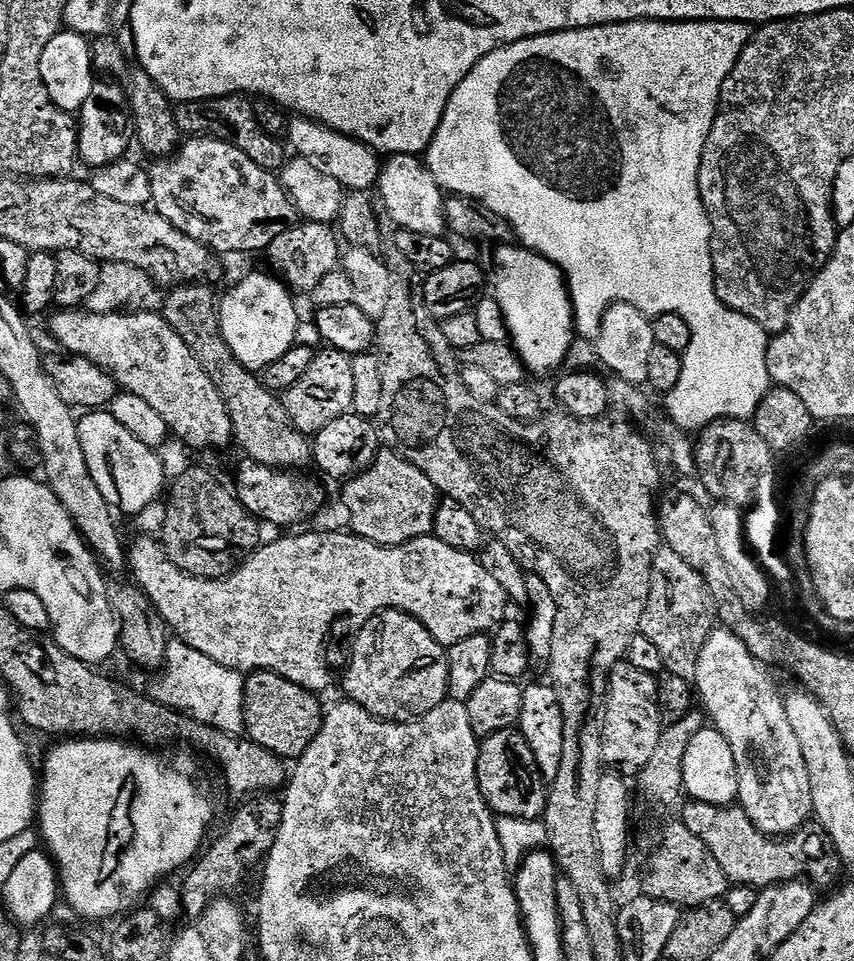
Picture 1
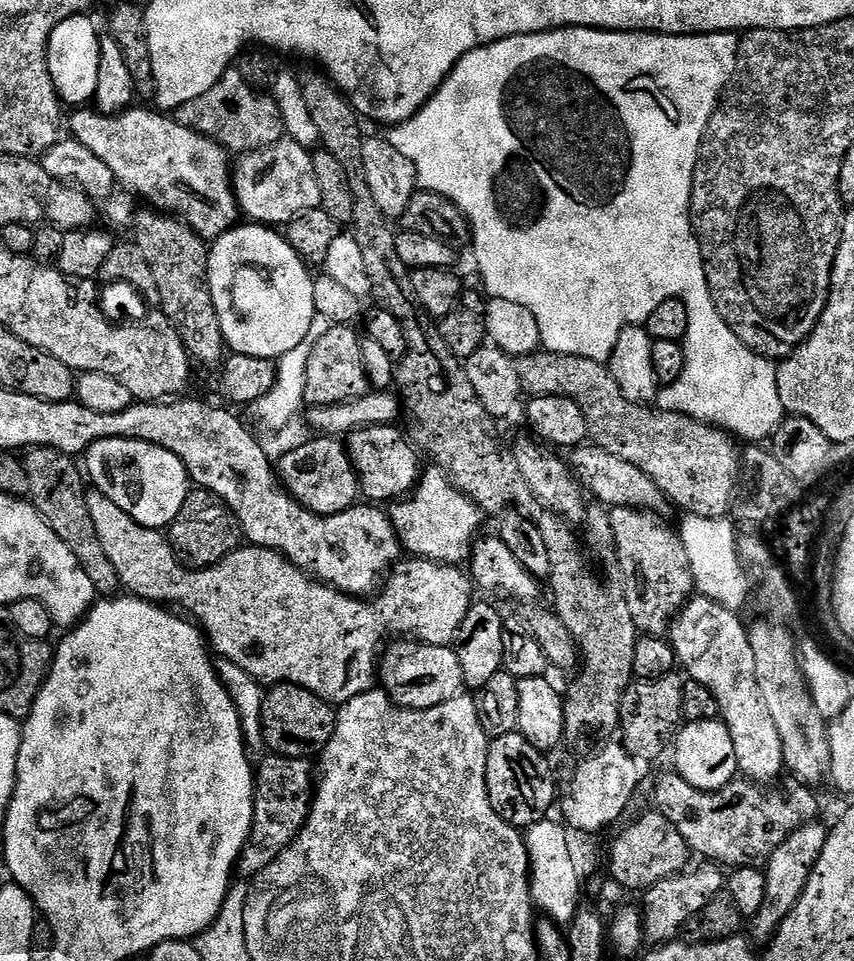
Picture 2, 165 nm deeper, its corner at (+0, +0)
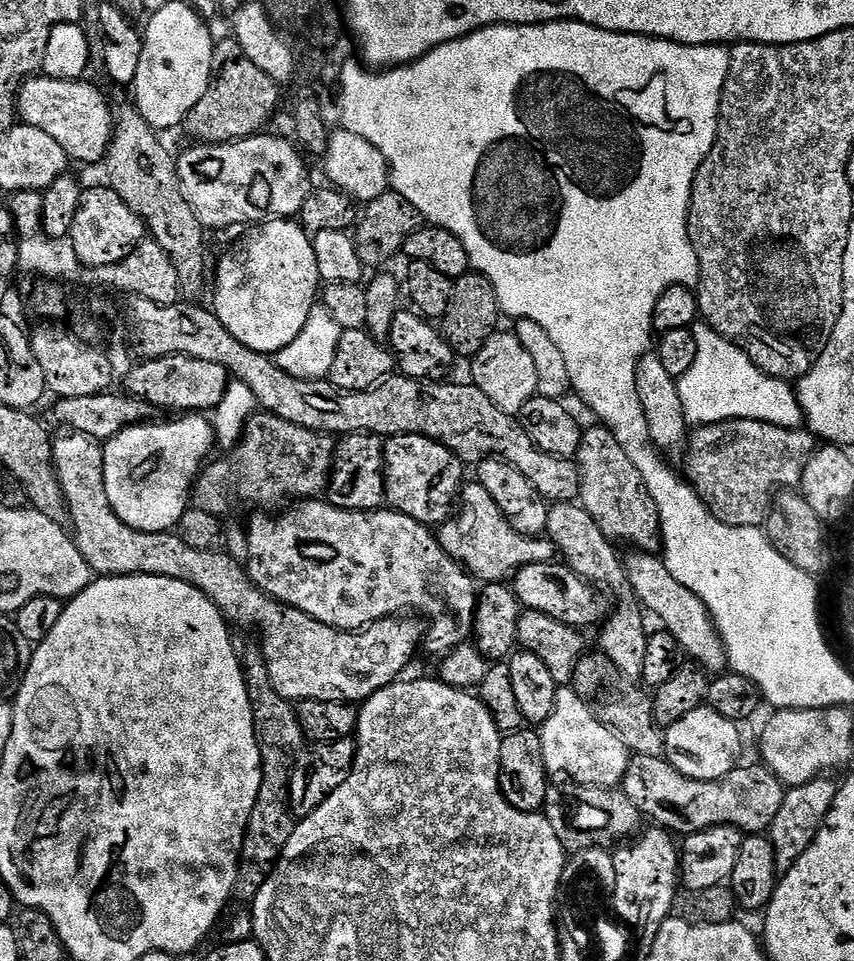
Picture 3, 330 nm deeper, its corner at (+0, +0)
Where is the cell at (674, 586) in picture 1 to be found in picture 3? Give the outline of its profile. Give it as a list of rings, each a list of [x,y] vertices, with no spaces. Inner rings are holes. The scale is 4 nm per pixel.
[[[605,426],[583,429],[574,463],[580,469],[579,503],[609,538],[625,540],[633,549],[652,554],[661,547],[658,510],[638,474],[638,466],[626,458],[624,446]]]

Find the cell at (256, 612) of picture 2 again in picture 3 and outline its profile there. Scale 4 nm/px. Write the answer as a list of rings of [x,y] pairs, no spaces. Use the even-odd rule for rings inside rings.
[[[68,432],[63,435],[56,436],[51,441],[52,464],[61,484],[62,494],[68,503],[71,535],[93,573],[101,577],[169,576],[202,590],[202,594],[209,596],[220,607],[221,614],[233,625],[241,624],[244,628],[257,628],[260,631],[260,648],[264,651],[268,680],[272,683],[273,690],[280,695],[279,699],[284,702],[317,700],[359,705],[369,700],[378,690],[397,683],[405,675],[404,667],[411,662],[416,648],[418,652],[422,644],[422,631],[420,632],[418,621],[404,620],[408,618],[403,615],[390,616],[387,620],[369,624],[358,632],[339,632],[337,628],[331,628],[310,618],[310,614],[302,614],[302,610],[279,604],[274,597],[267,596],[248,576],[247,571],[241,565],[239,568],[226,553],[220,552],[221,550],[190,548],[180,535],[171,531],[143,532],[126,526],[126,522],[122,522],[122,518],[114,514],[110,498],[106,498],[104,450],[101,441],[84,436],[80,432]]]

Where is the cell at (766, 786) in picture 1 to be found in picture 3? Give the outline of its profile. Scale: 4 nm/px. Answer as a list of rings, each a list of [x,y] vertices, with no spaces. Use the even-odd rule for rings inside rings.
[[[639,550],[631,554],[633,556],[623,557],[624,570],[641,605],[649,613],[652,611],[654,615],[660,616],[661,622],[664,623],[661,625],[681,644],[685,653],[699,667],[716,674],[723,673],[726,668],[724,644],[715,624],[712,623],[712,615],[708,613],[707,606],[694,593],[686,590],[686,586],[678,582],[678,578],[671,576],[659,555],[645,554]]]

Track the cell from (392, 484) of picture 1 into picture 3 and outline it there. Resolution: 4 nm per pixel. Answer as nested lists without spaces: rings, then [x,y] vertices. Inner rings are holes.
[[[478,482],[463,485],[458,511],[439,525],[438,539],[442,550],[446,550],[450,558],[454,558],[480,582],[507,581],[516,569],[552,560],[557,555],[555,545],[548,538],[518,534],[518,530],[510,526],[502,510],[498,510],[498,502],[494,502],[494,498],[490,498],[490,494],[486,494],[486,490]]]

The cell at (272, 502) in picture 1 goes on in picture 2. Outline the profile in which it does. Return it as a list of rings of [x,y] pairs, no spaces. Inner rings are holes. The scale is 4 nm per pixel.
[[[322,435],[312,439],[316,440],[308,440],[305,444],[290,449],[281,458],[280,464],[278,460],[278,475],[285,490],[306,510],[310,510],[315,516],[333,516],[357,503],[356,496],[361,495],[360,483],[352,466],[352,460],[348,457],[348,449],[339,439]]]

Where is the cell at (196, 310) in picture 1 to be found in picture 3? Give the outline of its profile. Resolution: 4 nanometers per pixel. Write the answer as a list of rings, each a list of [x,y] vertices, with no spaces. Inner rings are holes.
[[[135,103],[115,105],[112,119],[112,141],[102,161],[102,169],[108,175],[107,187],[113,188],[118,198],[144,219],[147,235],[170,254],[170,262],[178,270],[181,297],[196,298],[204,288],[206,229],[194,218],[194,210],[190,210],[190,202],[182,194],[176,160],[164,149],[163,142],[156,137],[157,129],[140,115]]]

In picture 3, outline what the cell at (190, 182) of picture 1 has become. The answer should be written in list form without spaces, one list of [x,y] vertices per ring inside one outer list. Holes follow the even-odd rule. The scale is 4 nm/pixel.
[[[37,74],[24,81],[18,93],[18,116],[25,124],[38,127],[46,134],[54,138],[59,146],[68,155],[69,161],[81,160],[84,164],[99,165],[112,141],[114,121],[112,119],[112,108],[108,100],[92,84],[87,84],[87,79],[78,80],[52,80],[43,74]]]

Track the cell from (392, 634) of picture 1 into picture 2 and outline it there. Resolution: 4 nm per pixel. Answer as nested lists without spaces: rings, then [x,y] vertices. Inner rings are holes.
[[[408,638],[392,643],[396,644],[389,643],[379,661],[378,680],[398,707],[408,708],[411,712],[426,710],[442,706],[442,702],[450,702],[465,691],[462,662],[458,662],[455,647],[422,644]]]

